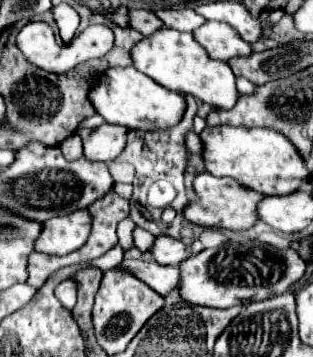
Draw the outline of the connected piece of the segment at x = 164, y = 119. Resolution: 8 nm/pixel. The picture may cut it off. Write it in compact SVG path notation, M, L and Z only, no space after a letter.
M134 66L110 68L96 78L90 88L90 100L106 122L120 124L130 130L166 130L176 126L186 112L186 100L182 94L166 90L146 74L138 72Z

